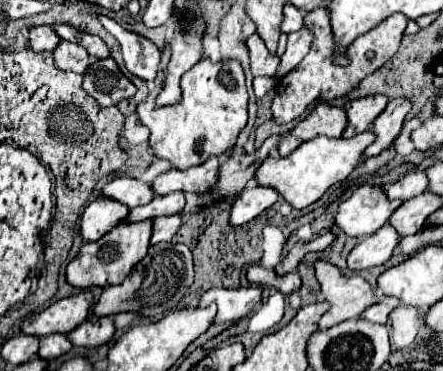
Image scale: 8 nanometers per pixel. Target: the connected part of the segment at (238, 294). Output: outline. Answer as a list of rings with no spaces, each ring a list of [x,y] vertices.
[[[260,286],[248,288],[212,288],[204,292],[200,306],[210,306],[212,302],[218,304],[216,322],[236,322],[252,312],[252,308],[262,300]]]

